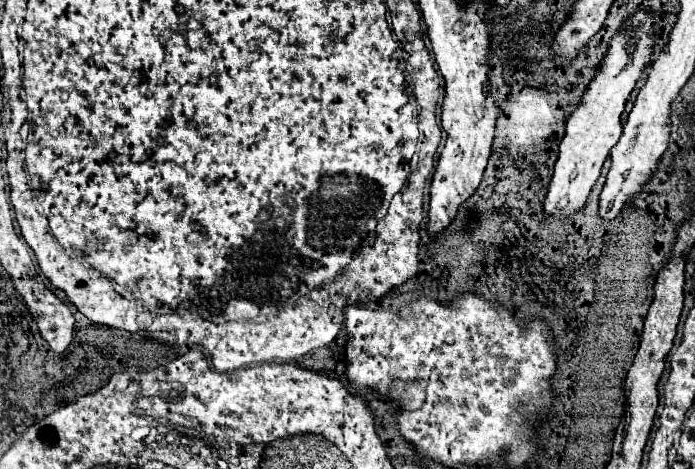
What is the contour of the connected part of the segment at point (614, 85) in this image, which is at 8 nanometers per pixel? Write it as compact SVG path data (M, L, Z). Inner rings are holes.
M638 10L626 24L624 28L612 38L612 44L608 48L608 54L586 88L582 96L582 104L576 108L576 112L570 116L566 124L566 136L560 142L560 154L554 166L554 174L548 186L548 194L544 198L544 214L550 216L560 216L560 218L572 218L578 214L584 206L586 200L600 178L602 164L606 156L610 154L610 148L618 142L622 134L622 124L620 124L620 114L624 112L624 104L644 72L646 64L650 62L652 56L652 44L654 44L654 30L652 30L652 12ZM632 36L638 36L636 44L632 44Z

